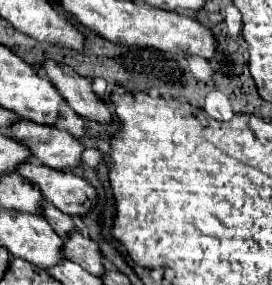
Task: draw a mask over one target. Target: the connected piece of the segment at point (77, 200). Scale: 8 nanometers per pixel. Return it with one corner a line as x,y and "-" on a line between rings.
32,160
24,162
24,166
20,166
20,170
16,172
28,178
30,182
38,184
44,200
52,202
64,214
70,216
86,214
96,200
96,190
84,178
70,170
60,172
56,168

